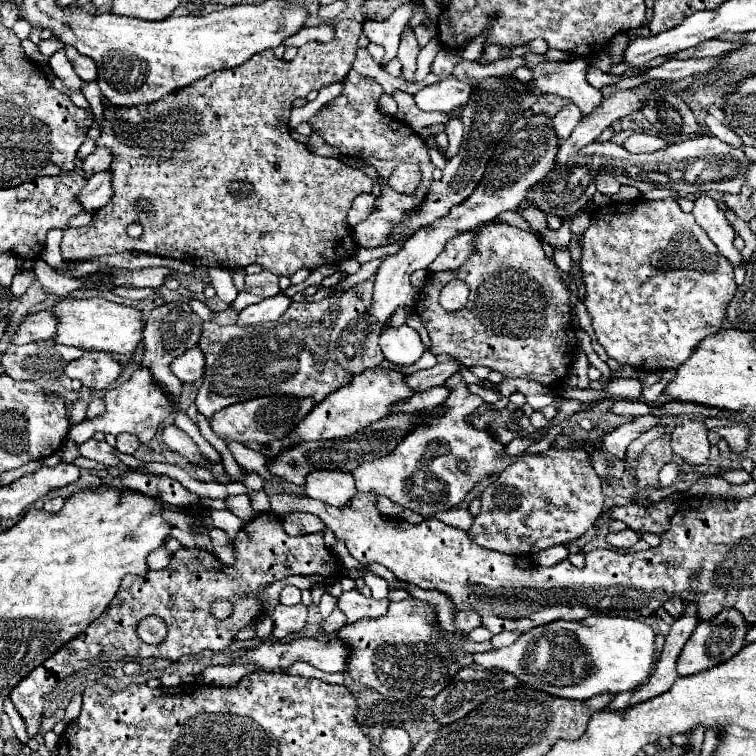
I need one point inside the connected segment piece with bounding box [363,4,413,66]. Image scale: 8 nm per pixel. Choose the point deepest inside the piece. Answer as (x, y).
(386, 33)

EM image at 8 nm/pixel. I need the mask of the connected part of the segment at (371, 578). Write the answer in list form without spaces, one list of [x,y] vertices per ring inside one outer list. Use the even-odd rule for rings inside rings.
[[[350,570],[349,578],[353,580],[363,578],[363,580],[365,580],[365,584],[371,588],[373,598],[377,598],[377,600],[385,598],[385,596],[387,596],[387,592],[389,592],[387,582],[385,582],[383,578],[379,578],[379,576],[375,576],[375,574],[371,574],[371,572],[357,572],[356,570]]]

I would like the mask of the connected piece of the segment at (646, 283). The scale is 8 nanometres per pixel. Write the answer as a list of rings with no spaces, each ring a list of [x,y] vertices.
[[[675,198],[609,204],[591,214],[591,224],[581,240],[581,268],[587,286],[585,306],[593,318],[597,342],[609,358],[643,372],[679,368],[703,338],[721,330],[725,308],[735,296],[733,266],[717,252],[695,218],[679,208]]]

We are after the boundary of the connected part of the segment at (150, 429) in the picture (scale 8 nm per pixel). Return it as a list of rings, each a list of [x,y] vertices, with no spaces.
[[[139,368],[127,382],[123,382],[121,386],[117,386],[113,390],[107,390],[105,404],[107,404],[107,412],[103,416],[85,419],[74,425],[70,428],[68,438],[77,444],[82,444],[95,432],[105,432],[105,434],[115,434],[115,436],[121,432],[129,432],[129,434],[135,434],[141,442],[149,442],[157,434],[159,424],[173,410],[173,402],[169,400],[169,396],[165,396],[165,392],[159,388],[159,384],[153,382],[153,374],[149,372],[149,368]]]

